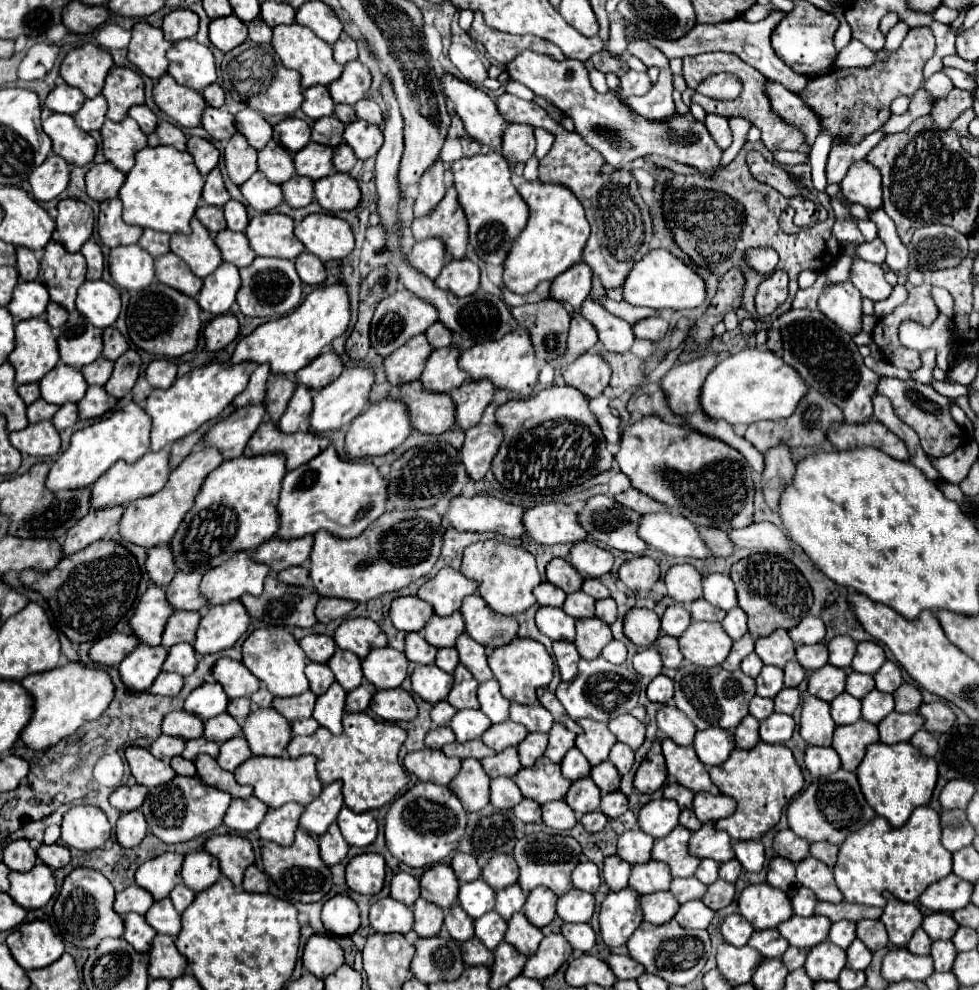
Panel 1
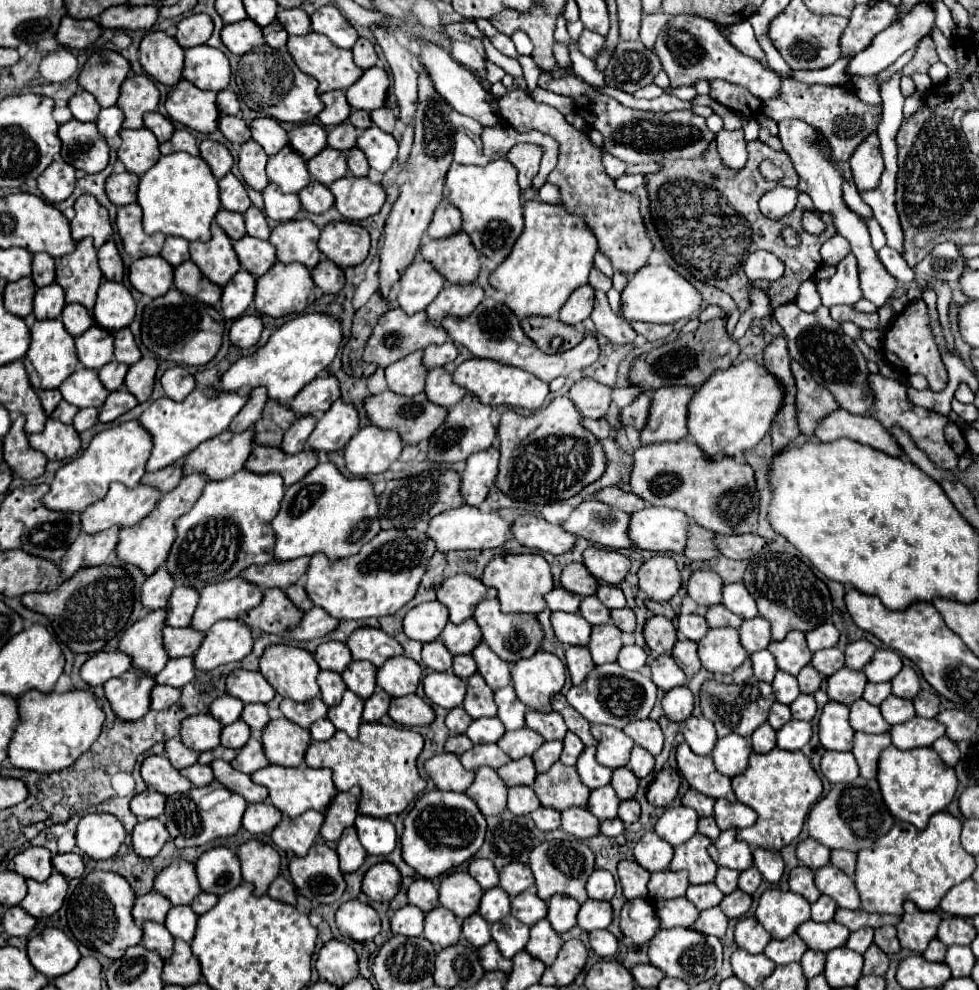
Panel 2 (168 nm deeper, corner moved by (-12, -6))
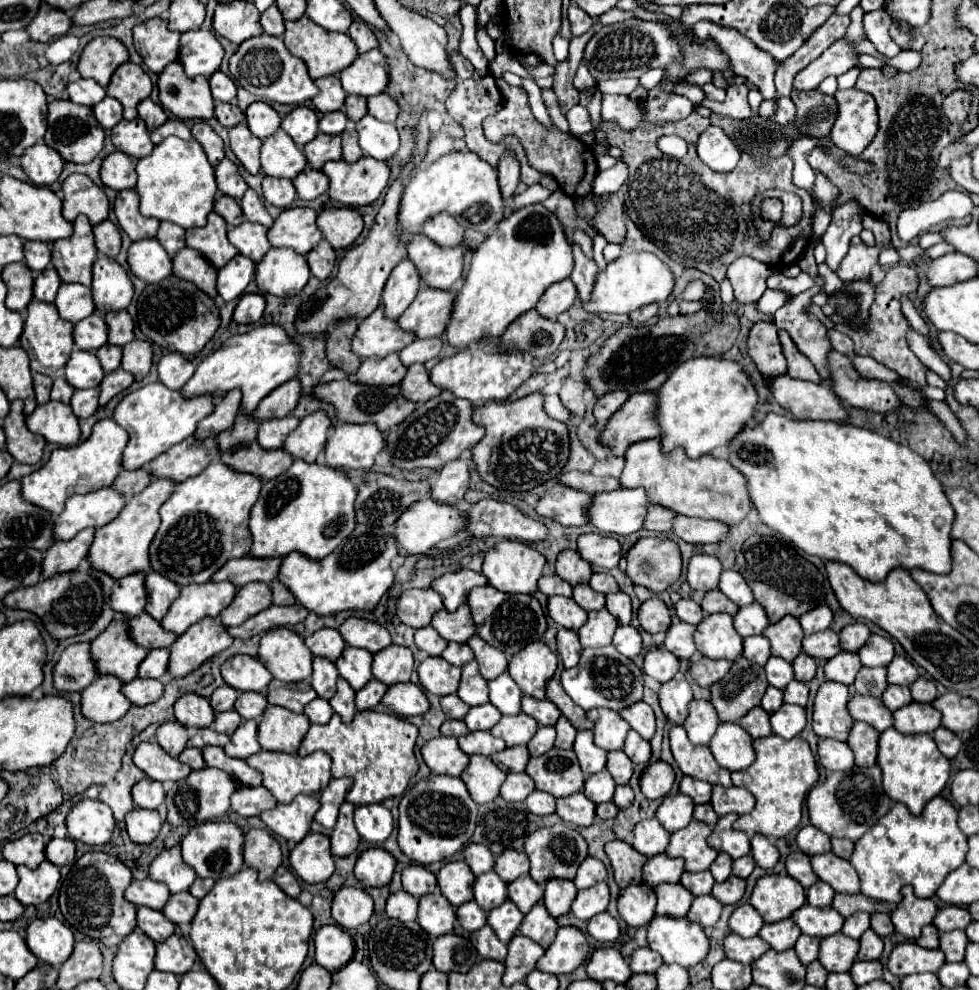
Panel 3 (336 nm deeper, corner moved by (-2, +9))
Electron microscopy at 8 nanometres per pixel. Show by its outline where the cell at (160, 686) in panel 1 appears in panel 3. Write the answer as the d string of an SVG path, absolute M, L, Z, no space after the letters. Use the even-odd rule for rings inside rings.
M135 678L131 680L129 684L125 684L121 688L121 692L127 696L127 700L135 706L145 706L145 704L151 704L155 700L161 698L161 692L163 692L163 682L161 680L143 680L143 678Z

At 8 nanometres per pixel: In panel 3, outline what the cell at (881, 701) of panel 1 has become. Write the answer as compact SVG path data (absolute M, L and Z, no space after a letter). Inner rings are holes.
M889 686L889 688L885 690L885 694L881 696L881 700L883 700L883 704L885 704L891 712L895 712L895 710L899 710L901 706L913 702L911 692L909 692L907 686Z

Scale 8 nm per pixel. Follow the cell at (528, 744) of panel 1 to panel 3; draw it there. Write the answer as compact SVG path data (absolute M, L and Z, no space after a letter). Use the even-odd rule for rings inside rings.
M541 726L537 730L537 734L527 744L529 754L531 756L541 756L541 754L545 754L547 750L553 748L553 742L555 742L555 728L553 726L545 726L545 728Z

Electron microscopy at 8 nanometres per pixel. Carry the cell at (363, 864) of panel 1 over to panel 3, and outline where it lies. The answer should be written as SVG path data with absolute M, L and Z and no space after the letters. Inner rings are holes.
M369 848L365 850L357 864L355 876L363 886L387 886L395 872L395 858L383 848Z

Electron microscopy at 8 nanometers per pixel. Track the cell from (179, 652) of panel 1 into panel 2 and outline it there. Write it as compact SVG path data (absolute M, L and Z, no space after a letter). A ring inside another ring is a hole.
M169 659L165 669L157 673L157 683L159 685L171 685L171 687L183 687L189 681L197 677L195 673L195 663L193 659Z

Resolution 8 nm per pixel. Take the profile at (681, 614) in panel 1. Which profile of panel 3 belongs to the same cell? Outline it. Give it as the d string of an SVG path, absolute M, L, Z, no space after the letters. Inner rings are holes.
M691 598L679 600L679 602L675 604L675 612L677 612L677 616L679 616L683 622L695 624L695 626L705 618L701 606L699 606L695 600L691 600Z

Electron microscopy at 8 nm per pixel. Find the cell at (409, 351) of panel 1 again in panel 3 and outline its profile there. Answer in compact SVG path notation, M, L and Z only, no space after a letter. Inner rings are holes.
M389 354L385 360L365 358L355 374L355 382L365 386L393 386L403 380L405 372L407 368L403 368L399 354Z

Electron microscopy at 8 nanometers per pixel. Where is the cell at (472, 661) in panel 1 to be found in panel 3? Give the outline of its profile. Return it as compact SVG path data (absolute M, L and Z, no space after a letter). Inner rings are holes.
M475 634L467 644L475 652L475 660L479 662L479 670L485 680L493 680L507 670L505 654L493 646L489 646L485 640L481 640L481 636Z

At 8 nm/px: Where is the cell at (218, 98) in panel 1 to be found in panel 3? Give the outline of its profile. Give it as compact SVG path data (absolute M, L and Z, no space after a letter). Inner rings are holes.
M215 72L209 82L211 82L211 92L213 92L215 100L219 100L219 102L231 102L231 100L235 100L237 86L233 84L233 80L227 74Z

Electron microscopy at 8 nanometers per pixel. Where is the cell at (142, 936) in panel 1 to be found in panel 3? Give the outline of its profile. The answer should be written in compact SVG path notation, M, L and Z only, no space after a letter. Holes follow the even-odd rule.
M145 906L137 910L137 926L155 942L165 942L171 934L175 934L175 924L167 920L161 910Z

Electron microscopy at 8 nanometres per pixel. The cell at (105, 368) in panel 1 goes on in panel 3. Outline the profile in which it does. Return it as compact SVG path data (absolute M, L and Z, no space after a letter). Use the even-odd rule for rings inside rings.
M105 344L97 350L97 358L99 358L105 372L113 372L121 366L121 346Z

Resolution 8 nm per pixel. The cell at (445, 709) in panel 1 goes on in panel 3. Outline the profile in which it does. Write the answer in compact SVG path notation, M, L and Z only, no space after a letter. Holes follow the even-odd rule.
M455 694L441 698L441 708L447 714L447 718L463 718L469 712L469 706L465 702L461 702Z

